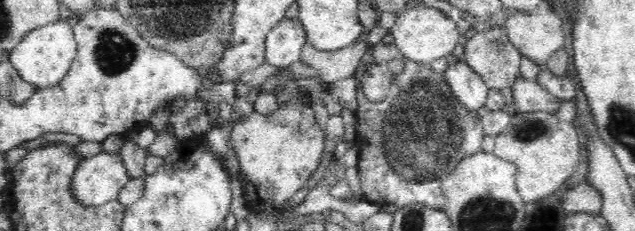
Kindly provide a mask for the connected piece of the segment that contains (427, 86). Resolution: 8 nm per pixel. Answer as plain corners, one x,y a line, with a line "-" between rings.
381,41
368,46
367,53
361,60
354,78
359,83
370,65
387,64
394,59
403,61
404,68
400,74
393,77
393,88
384,104
374,105
365,97
362,89
359,88
356,91
358,107
354,115
357,120
357,134
353,161
358,166
361,191
365,195
365,200
382,206
393,203
397,210
412,203
445,210
447,203
442,192
443,178
451,175
455,166
465,156
482,151
481,142
486,135
482,128
482,118
479,118
475,110
467,109
457,99
443,73
433,72
427,62
406,59
394,43
385,44

